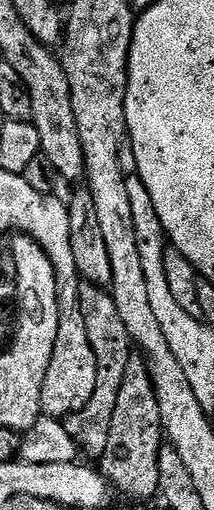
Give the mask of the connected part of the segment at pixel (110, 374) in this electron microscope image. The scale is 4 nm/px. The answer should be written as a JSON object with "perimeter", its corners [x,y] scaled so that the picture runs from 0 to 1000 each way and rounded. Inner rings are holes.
{"perimeter":[[[383,557],[379,608],[388,633],[407,633],[407,665],[425,665],[425,688],[444,688],[453,714],[453,749],[444,775],[407,782],[407,790],[360,810],[299,820],[313,853],[350,861],[364,882],[416,900],[467,900],[481,884],[500,884],[500,861],[519,861],[519,822],[537,814],[537,788],[556,782],[556,759],[575,759],[575,735],[593,727],[593,712],[612,698],[612,671],[593,633],[556,620],[537,604],[537,586],[505,565],[458,559]]]}

